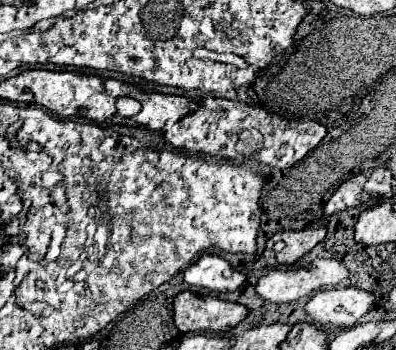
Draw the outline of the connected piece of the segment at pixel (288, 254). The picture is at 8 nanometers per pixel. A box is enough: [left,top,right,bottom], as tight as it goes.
[276,228,326,264]

